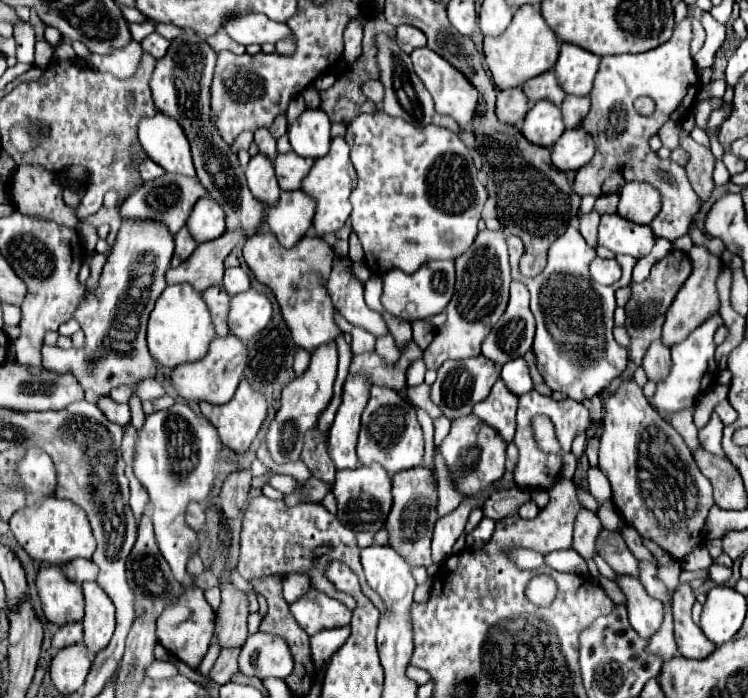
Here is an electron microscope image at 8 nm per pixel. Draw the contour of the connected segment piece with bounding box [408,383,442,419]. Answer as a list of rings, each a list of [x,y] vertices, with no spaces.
[[[422,383],[422,385],[418,385],[418,387],[408,387],[408,397],[410,397],[410,401],[412,401],[414,405],[422,407],[432,419],[436,419],[436,417],[442,415],[440,407],[432,403],[432,399],[430,399],[430,387],[428,387],[426,383]]]

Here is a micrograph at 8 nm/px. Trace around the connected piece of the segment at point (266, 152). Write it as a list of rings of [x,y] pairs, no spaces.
[[[258,129],[258,131],[254,131],[254,141],[256,141],[256,145],[258,145],[258,151],[260,151],[260,155],[264,155],[264,157],[268,157],[270,161],[274,161],[274,157],[276,157],[276,139],[270,135],[270,131],[268,129]]]

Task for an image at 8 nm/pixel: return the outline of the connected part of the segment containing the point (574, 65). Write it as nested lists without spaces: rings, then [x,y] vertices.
[[[562,43],[558,61],[554,65],[556,81],[568,95],[588,95],[594,75],[598,73],[598,63],[598,55],[572,43]]]

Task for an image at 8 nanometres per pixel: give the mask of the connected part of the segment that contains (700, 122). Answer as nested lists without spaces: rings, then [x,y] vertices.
[[[704,99],[704,101],[696,101],[696,109],[694,109],[694,115],[696,115],[696,125],[700,129],[704,129],[708,133],[708,119],[712,115],[712,111],[716,109],[724,109],[726,111],[726,119],[730,117],[732,113],[732,105],[726,105],[722,99]]]

